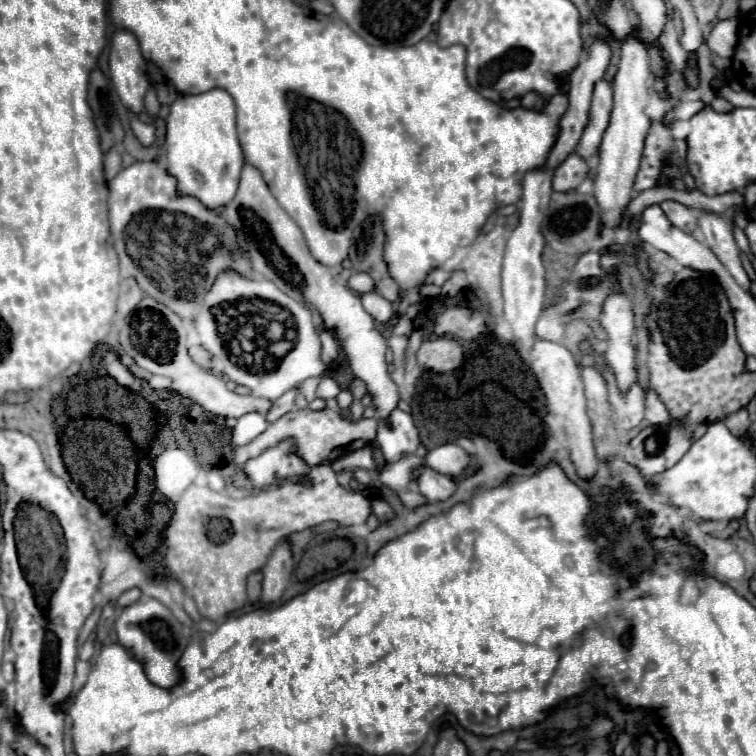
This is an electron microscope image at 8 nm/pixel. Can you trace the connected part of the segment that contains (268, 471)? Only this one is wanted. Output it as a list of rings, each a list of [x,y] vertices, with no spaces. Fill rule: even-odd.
[[[283,440],[279,446],[263,452],[257,458],[251,458],[245,464],[245,472],[255,488],[277,486],[283,478],[289,476],[305,476],[309,466],[295,456],[295,448],[291,440]]]

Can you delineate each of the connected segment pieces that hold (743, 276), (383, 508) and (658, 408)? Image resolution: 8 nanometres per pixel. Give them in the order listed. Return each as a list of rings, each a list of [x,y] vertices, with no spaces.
[[[703,214],[701,218],[701,228],[703,228],[703,234],[707,238],[707,244],[709,248],[713,250],[713,254],[721,260],[721,264],[731,272],[731,276],[735,278],[735,282],[743,288],[743,290],[751,290],[751,280],[741,264],[741,258],[739,258],[739,246],[733,238],[733,228],[731,228],[731,222],[723,220],[721,216],[717,214]]]
[[[371,498],[371,510],[373,510],[373,514],[375,514],[381,522],[387,520],[387,516],[393,516],[393,510],[391,510],[391,506],[389,506],[385,500]]]
[[[649,388],[647,390],[647,410],[645,410],[645,418],[653,424],[667,424],[669,420],[669,410],[665,408],[663,402],[657,400],[657,394]]]

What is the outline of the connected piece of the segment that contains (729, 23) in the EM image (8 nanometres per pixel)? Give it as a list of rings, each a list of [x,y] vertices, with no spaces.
[[[721,20],[715,24],[711,36],[707,38],[707,44],[715,56],[731,58],[737,44],[737,20]]]

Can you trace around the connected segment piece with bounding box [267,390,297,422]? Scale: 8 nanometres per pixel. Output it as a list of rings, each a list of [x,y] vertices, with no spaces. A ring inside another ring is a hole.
[[[289,390],[289,392],[285,392],[279,400],[275,400],[275,402],[273,402],[273,408],[267,412],[267,420],[273,422],[273,420],[277,420],[279,416],[291,412],[291,410],[293,410],[293,404],[295,404],[295,396],[297,396],[297,390]]]

